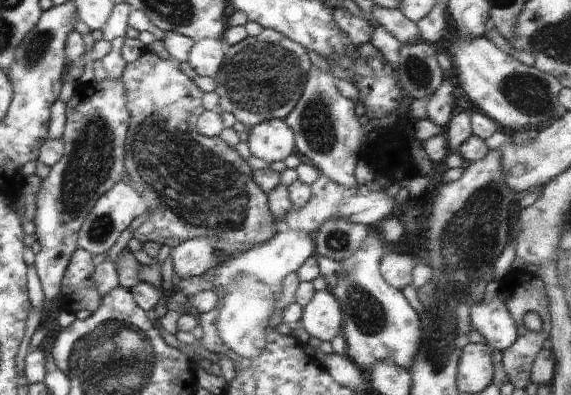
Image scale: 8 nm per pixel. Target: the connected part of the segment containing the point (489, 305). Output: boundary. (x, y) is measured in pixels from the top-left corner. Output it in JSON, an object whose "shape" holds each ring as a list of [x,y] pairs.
{"shape":[[[499,279],[486,285],[482,301],[472,305],[470,309],[470,325],[472,330],[478,331],[486,339],[492,350],[503,352],[514,345],[518,328],[502,299],[501,284]]]}

